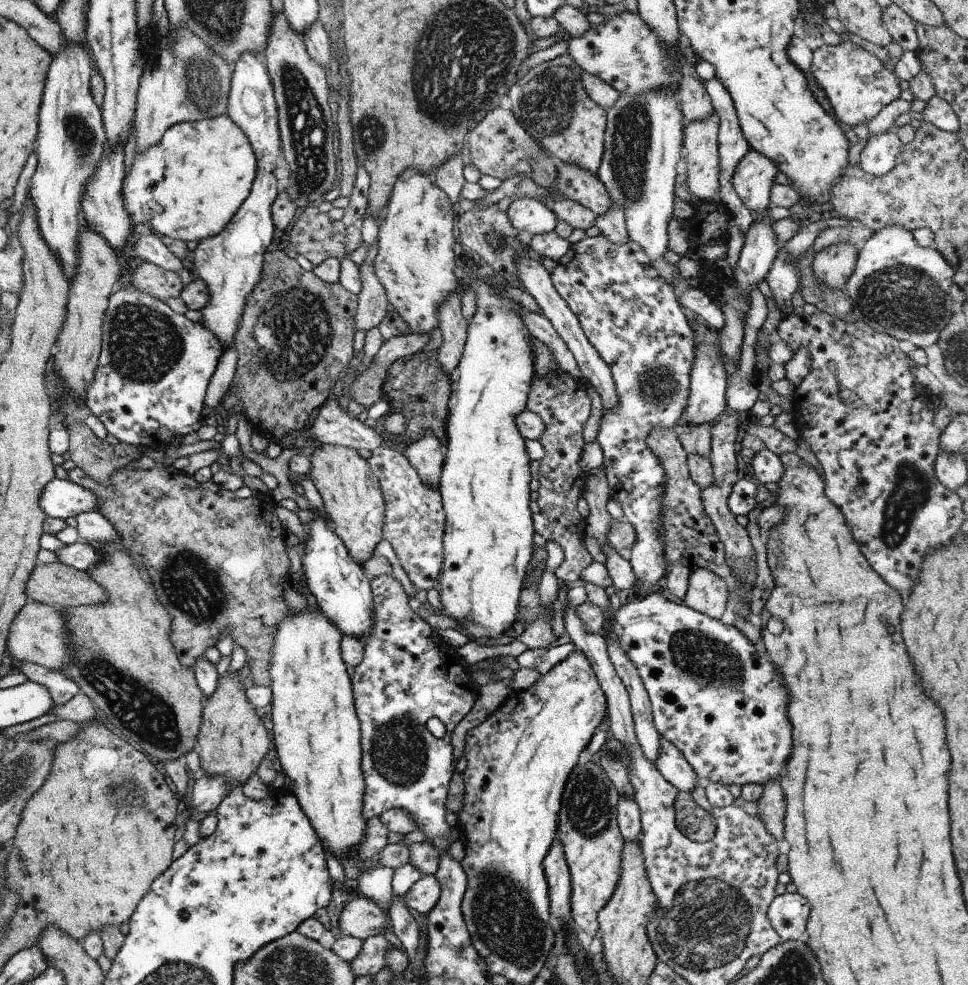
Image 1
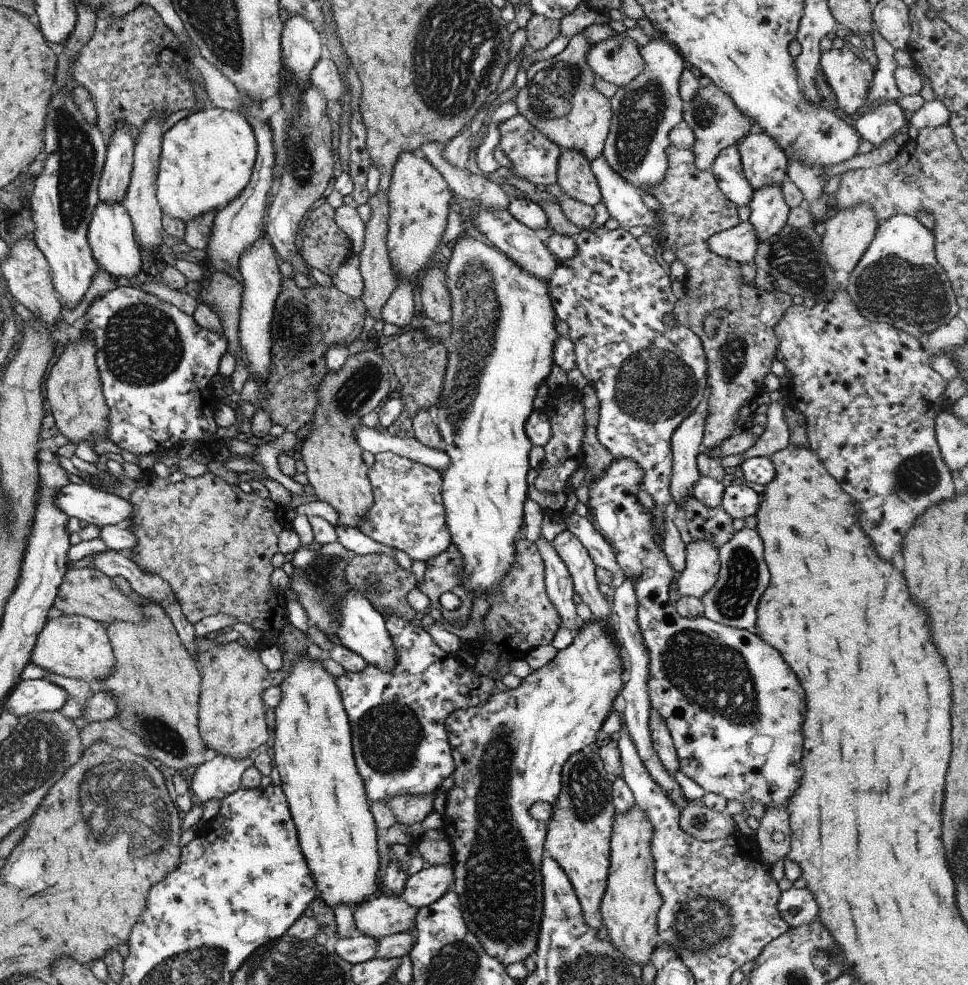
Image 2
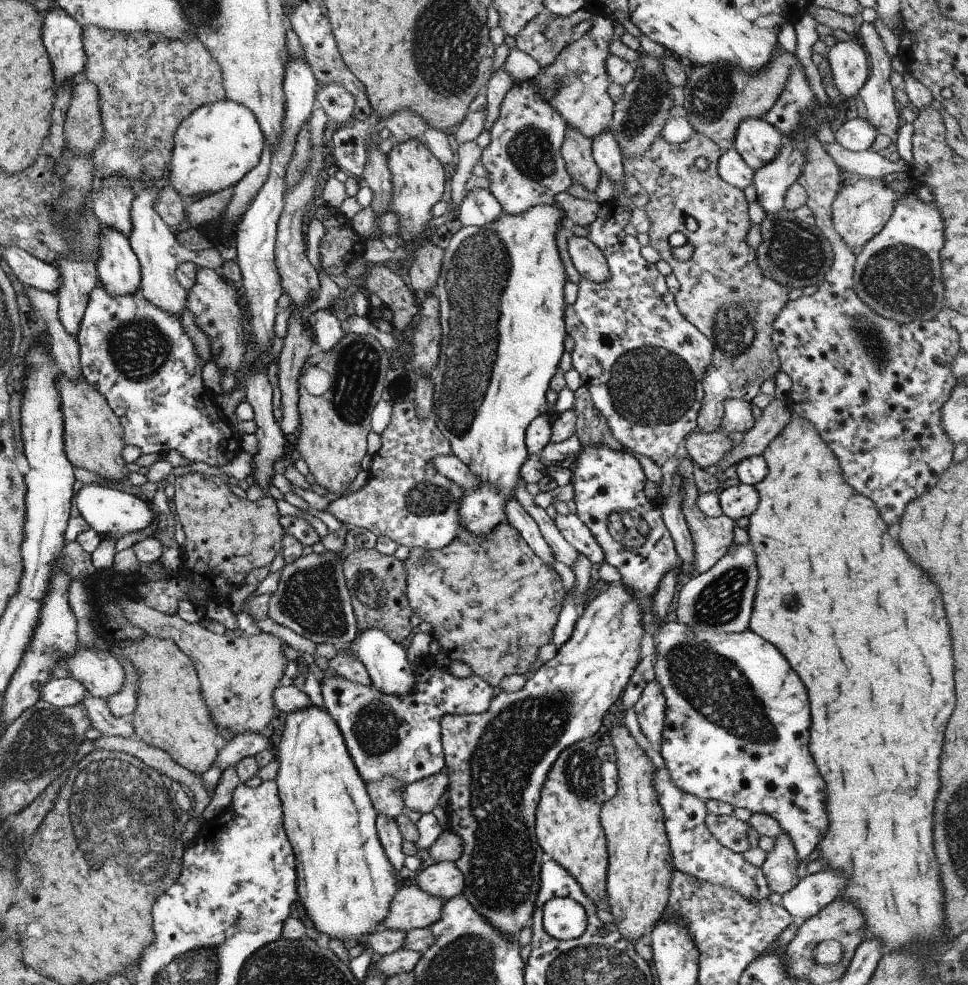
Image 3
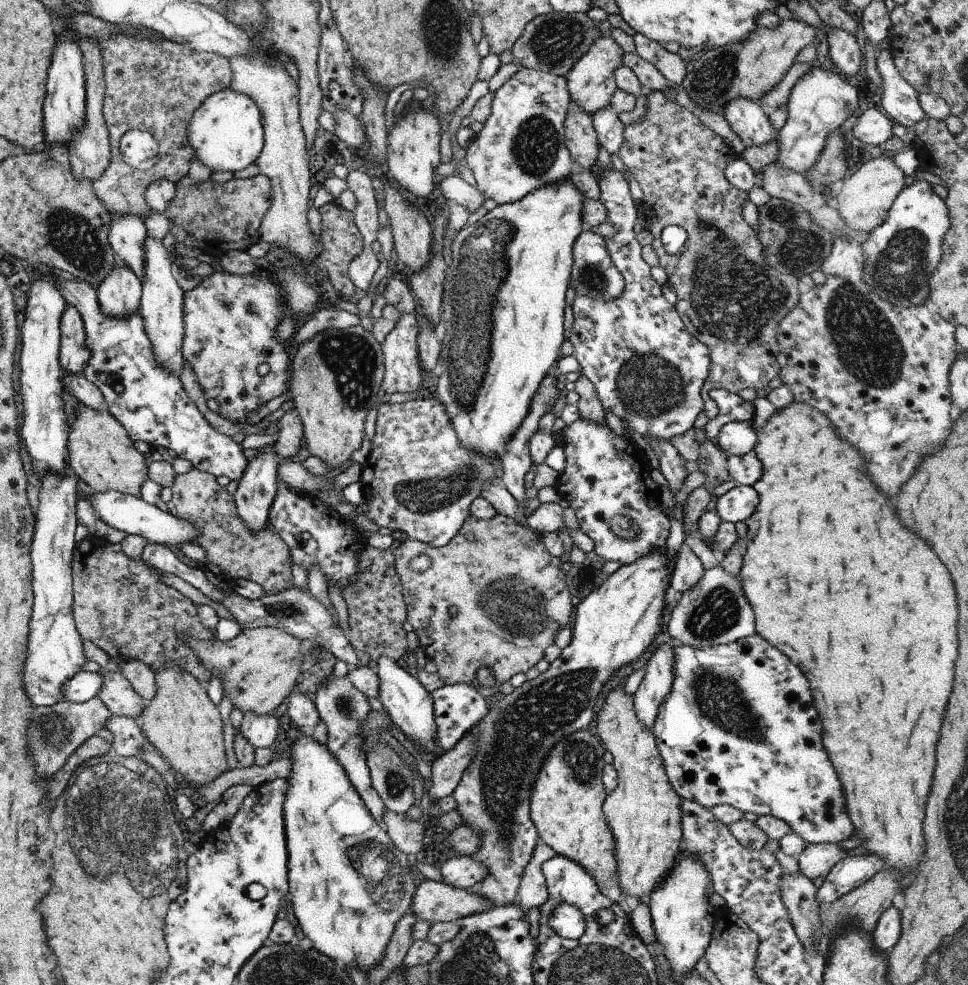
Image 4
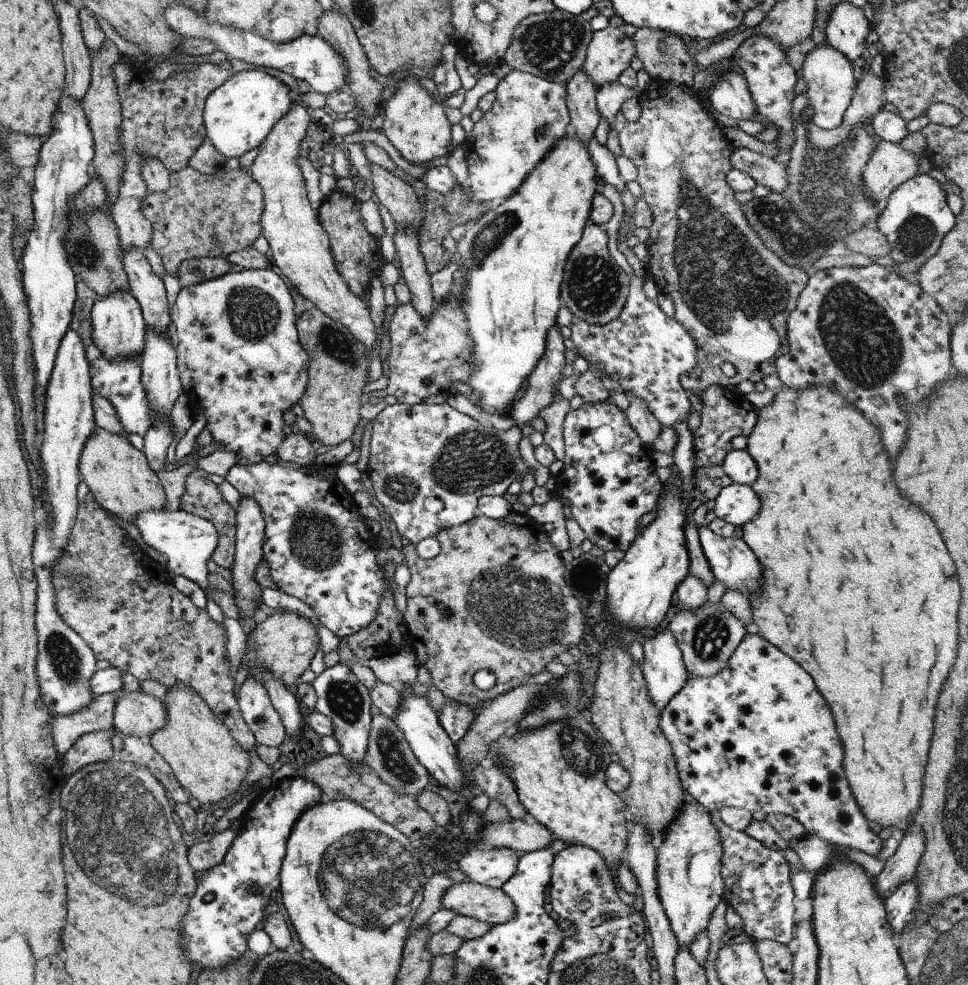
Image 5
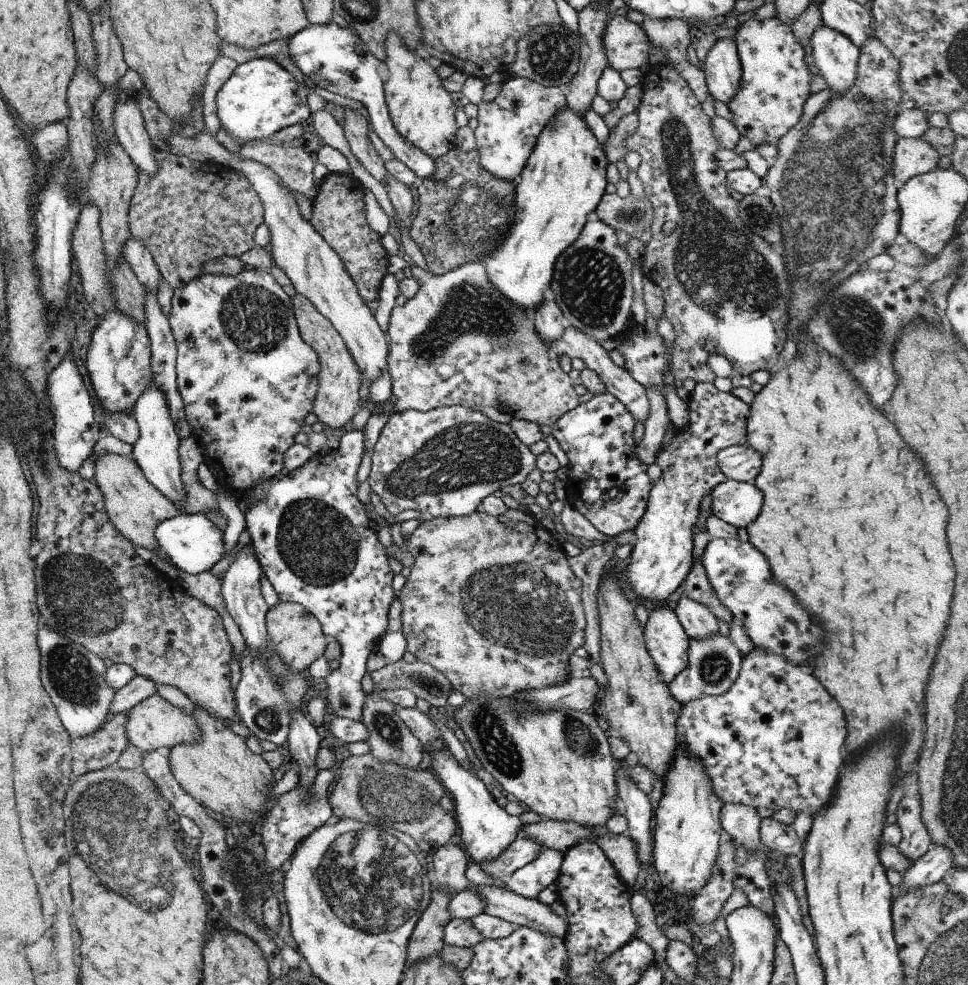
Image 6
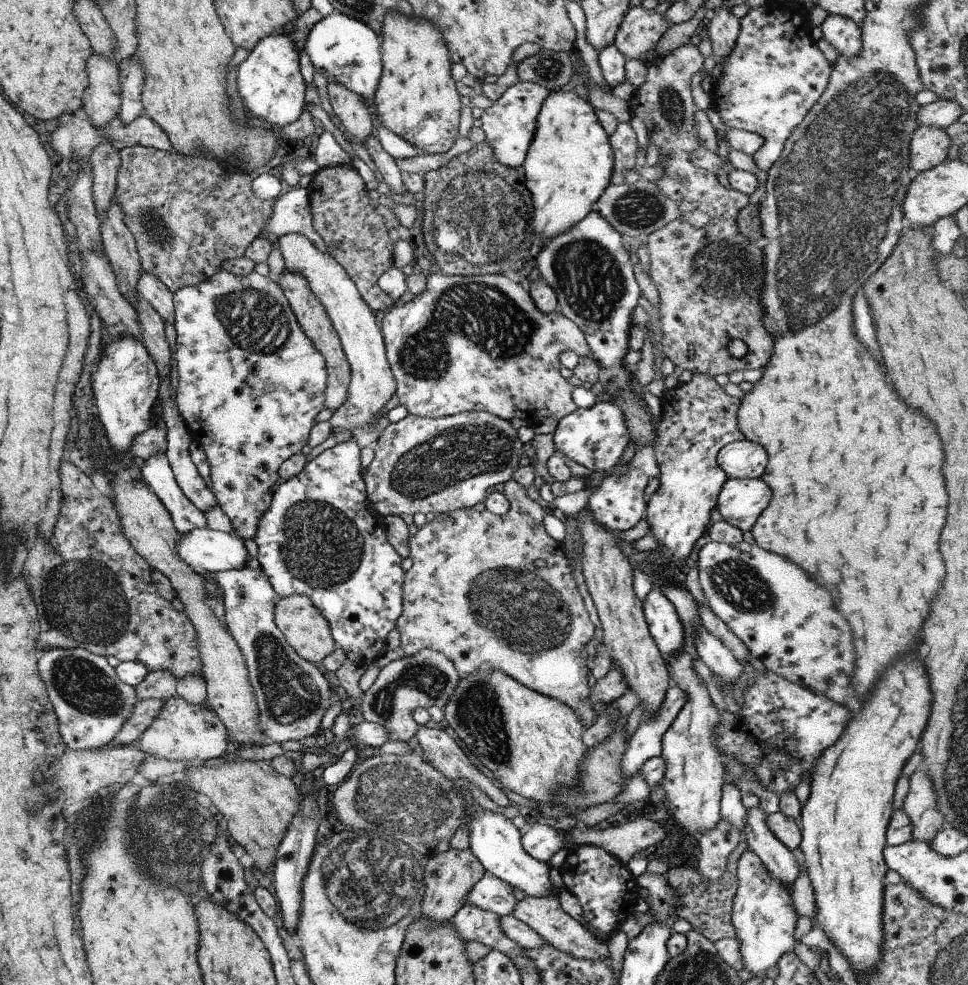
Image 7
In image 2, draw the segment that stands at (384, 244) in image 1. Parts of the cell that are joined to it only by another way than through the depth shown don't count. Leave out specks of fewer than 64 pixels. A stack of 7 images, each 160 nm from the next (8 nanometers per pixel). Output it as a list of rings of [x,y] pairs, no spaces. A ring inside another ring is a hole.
[[[417,152],[401,153],[397,160],[393,163],[391,170],[391,178],[386,191],[388,198],[388,215],[387,215],[387,232],[386,232],[386,249],[390,260],[392,274],[399,271],[405,278],[408,278],[412,284],[416,279],[418,286],[418,278],[427,268],[427,260],[432,257],[435,247],[439,244],[443,230],[445,230],[445,221],[449,212],[449,204],[455,200],[453,193],[449,191],[448,184],[445,179],[435,170],[430,162]]]

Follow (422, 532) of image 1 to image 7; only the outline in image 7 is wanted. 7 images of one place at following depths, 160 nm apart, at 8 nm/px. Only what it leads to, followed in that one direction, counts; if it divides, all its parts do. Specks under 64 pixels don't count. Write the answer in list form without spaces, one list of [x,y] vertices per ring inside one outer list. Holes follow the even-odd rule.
[[[470,411],[453,414],[452,416],[441,416],[440,418],[419,417],[407,414],[405,418],[401,418],[398,422],[388,424],[385,429],[379,434],[375,444],[372,444],[373,460],[363,474],[362,480],[365,486],[367,500],[374,507],[380,516],[391,514],[394,516],[402,516],[402,514],[413,514],[420,512],[426,515],[433,513],[449,513],[459,509],[471,509],[477,503],[482,502],[487,496],[487,488],[493,488],[497,484],[504,484],[512,478],[512,473],[519,467],[518,461],[525,456],[528,450],[525,445],[522,445],[518,440],[516,430],[513,430],[509,421],[502,420],[493,414],[488,414],[486,411]]]

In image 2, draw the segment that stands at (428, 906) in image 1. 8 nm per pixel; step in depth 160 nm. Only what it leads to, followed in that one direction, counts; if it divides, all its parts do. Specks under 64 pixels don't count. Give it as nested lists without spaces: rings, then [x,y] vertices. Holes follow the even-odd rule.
[[[451,863],[425,866],[407,878],[400,897],[419,910],[441,898],[451,888],[453,877]]]

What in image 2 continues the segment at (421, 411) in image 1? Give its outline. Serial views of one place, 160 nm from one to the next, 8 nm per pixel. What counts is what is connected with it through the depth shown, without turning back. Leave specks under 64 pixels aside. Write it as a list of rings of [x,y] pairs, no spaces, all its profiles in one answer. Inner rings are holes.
[[[423,328],[407,330],[399,336],[393,335],[388,342],[380,347],[383,358],[394,370],[394,374],[401,385],[400,399],[403,401],[403,410],[399,416],[385,429],[390,435],[397,438],[411,439],[414,436],[412,418],[417,411],[427,411],[439,398],[442,385],[442,376],[446,367],[446,350],[441,341],[428,341]]]

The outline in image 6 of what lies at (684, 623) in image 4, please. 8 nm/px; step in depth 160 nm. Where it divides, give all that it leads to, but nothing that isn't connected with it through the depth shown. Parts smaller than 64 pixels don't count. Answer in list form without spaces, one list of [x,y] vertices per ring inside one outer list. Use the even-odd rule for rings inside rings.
[[[719,633],[704,641],[688,639],[687,656],[688,661],[685,668],[666,684],[669,694],[680,705],[684,705],[701,695],[720,695],[729,690],[740,671],[740,662],[743,657],[731,639],[724,638]]]

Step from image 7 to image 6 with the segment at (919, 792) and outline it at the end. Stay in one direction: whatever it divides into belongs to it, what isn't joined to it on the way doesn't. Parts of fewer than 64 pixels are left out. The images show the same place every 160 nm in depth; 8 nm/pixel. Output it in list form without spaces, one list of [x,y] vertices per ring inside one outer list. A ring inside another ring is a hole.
[[[916,793],[913,796],[901,797],[895,814],[895,823],[901,833],[901,840],[896,847],[913,864],[933,844],[921,820],[920,796]]]

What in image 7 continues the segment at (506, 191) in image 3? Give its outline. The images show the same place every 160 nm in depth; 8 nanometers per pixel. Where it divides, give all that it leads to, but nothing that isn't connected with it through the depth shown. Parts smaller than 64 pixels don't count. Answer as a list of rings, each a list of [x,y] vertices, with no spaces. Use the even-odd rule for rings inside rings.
[[[520,82],[509,86],[497,100],[479,117],[480,129],[485,136],[485,142],[493,152],[493,158],[507,168],[521,169],[529,144],[533,141],[537,126],[537,114],[551,91],[537,84]]]

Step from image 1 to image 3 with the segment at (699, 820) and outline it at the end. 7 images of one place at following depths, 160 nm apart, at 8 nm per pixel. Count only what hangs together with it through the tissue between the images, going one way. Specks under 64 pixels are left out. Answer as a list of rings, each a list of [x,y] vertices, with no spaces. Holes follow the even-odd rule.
[[[709,813],[705,824],[710,833],[734,853],[741,854],[750,848],[747,842],[747,830],[750,826],[747,822],[737,819],[735,815],[723,816]]]

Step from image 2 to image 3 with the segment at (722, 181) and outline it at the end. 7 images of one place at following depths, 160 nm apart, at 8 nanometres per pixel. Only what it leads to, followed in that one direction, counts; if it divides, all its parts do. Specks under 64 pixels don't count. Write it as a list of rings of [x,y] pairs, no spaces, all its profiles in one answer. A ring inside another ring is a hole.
[[[733,147],[723,151],[716,163],[719,178],[727,184],[743,190],[752,182],[754,170],[742,161],[741,156]]]

